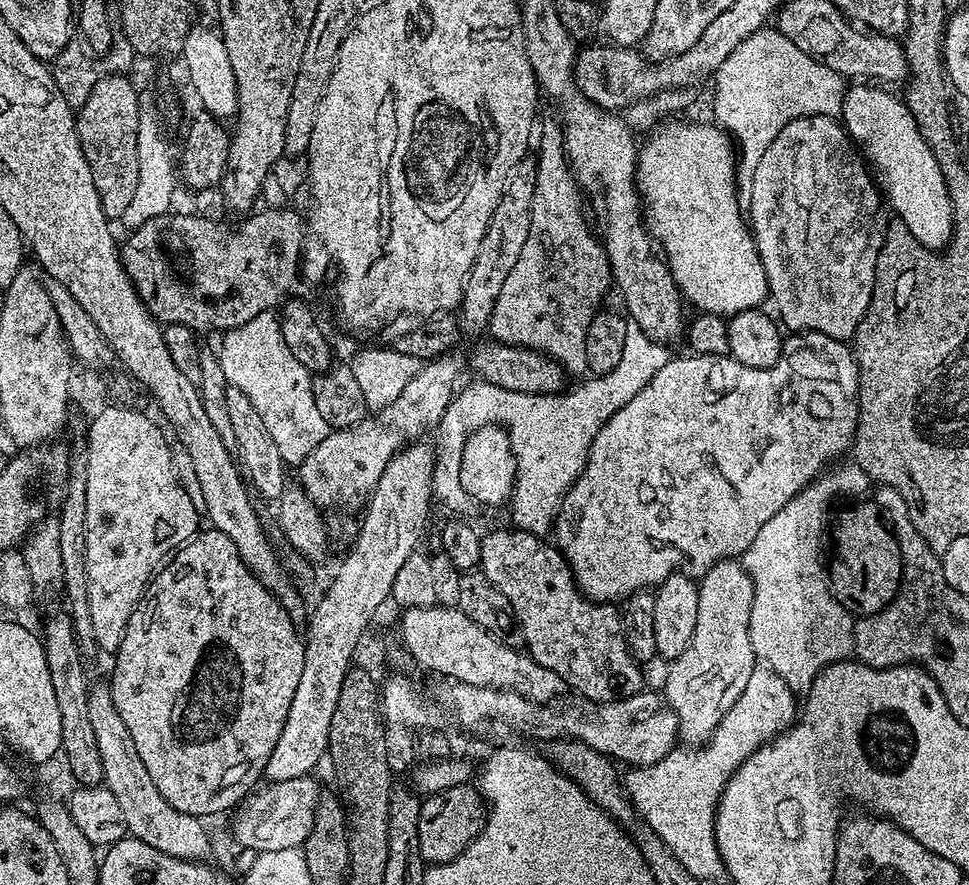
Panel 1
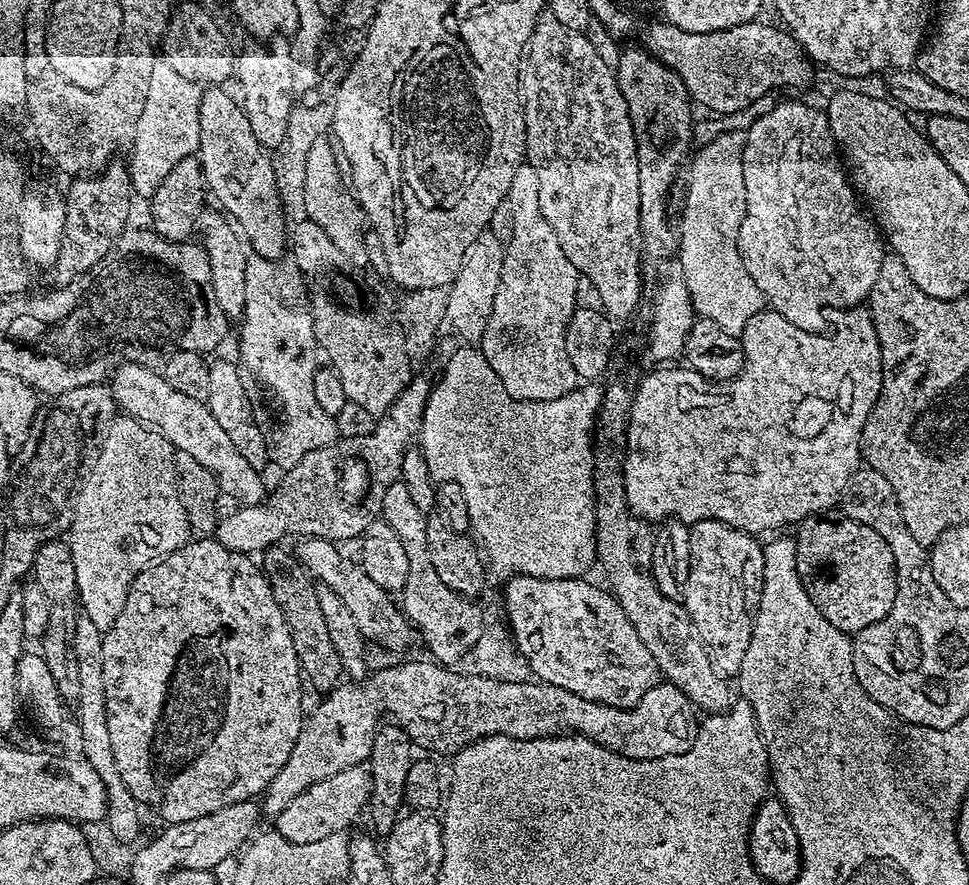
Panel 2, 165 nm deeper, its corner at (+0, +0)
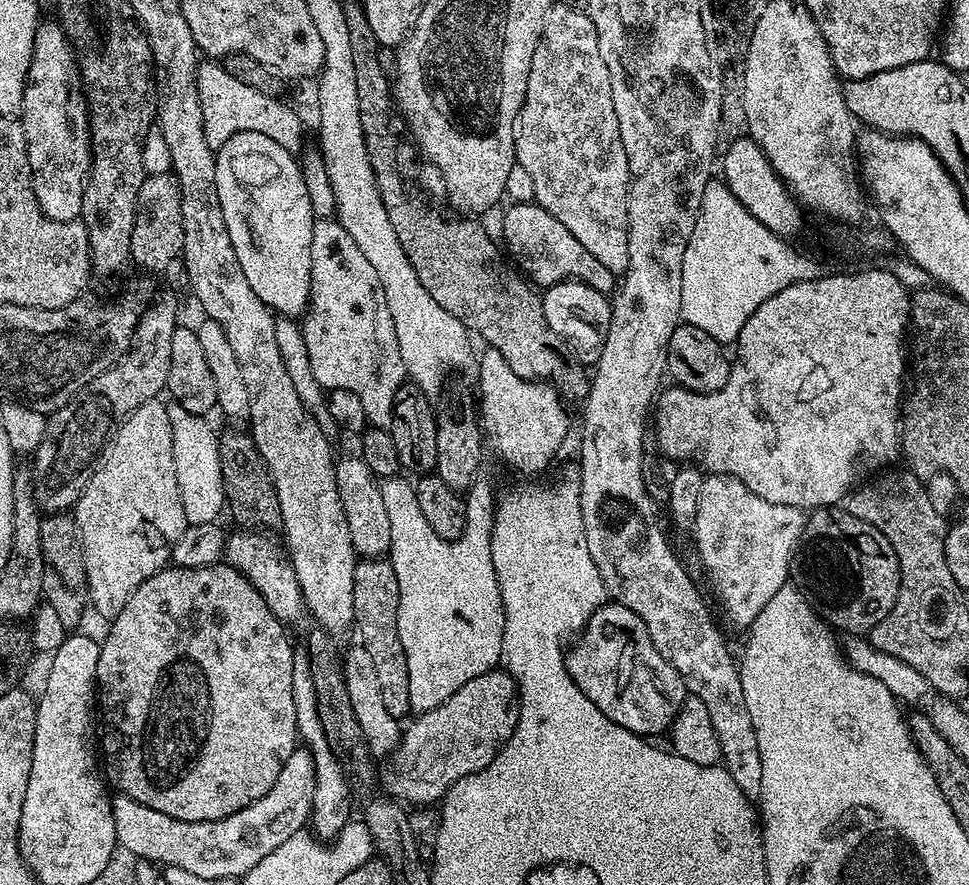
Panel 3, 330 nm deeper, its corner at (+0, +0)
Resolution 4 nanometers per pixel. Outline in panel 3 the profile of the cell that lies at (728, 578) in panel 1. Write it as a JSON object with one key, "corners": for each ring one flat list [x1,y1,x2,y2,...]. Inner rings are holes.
{"corners":[[705,475,694,521,696,552,724,607,725,618,734,627,751,628,754,618,762,614,762,606,789,583,792,553,804,533,805,519,805,509,766,502,738,478]]}

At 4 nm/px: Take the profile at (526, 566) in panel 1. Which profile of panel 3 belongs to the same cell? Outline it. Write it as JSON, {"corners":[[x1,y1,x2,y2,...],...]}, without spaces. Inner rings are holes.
{"corners":[[605,602,586,622,575,643,567,649,564,661,578,690,582,690,582,694,586,694,586,698,590,698,590,702,594,702,598,710,610,718,610,722,630,730,635,736,656,738,652,736,660,736,663,732,665,735,684,706,686,689,678,670,674,670,674,666,670,666,670,662,658,654,654,642,650,642,650,634,642,618,621,604]]}

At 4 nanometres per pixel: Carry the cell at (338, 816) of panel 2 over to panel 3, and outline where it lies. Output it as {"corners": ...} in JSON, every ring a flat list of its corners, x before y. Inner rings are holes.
{"corners":[[493,670,486,674,478,674,478,678,470,678,466,686,454,690,446,702,436,704,434,710,421,712,415,717,412,725,403,729,400,746,391,761,392,773,388,776,387,791,397,801,409,800,412,804,432,804,443,801,444,796,458,782,458,778,474,774,486,766,498,754,500,745,507,742,514,734,514,726,520,713,520,690,516,679,503,670]]}

